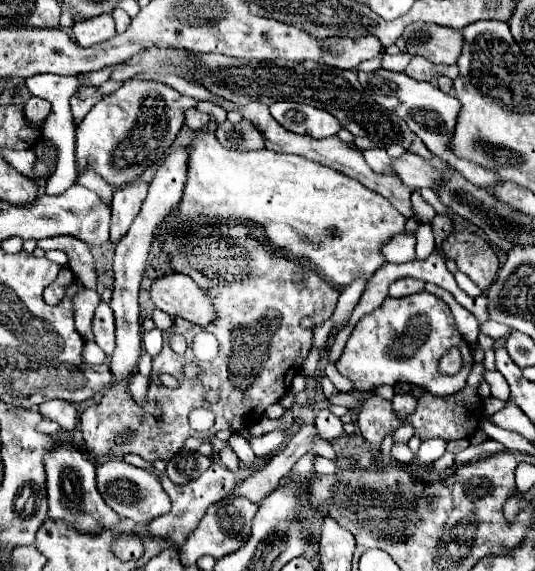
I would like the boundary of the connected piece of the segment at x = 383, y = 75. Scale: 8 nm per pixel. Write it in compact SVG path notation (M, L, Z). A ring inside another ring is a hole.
M379 68L375 72L359 72L359 82L361 82L363 90L377 104L381 104L383 108L387 108L391 112L397 112L397 116L407 122L409 130L415 132L435 156L439 156L443 162L447 162L451 168L455 168L469 182L473 182L479 188L487 188L487 190L491 190L495 184L501 182L497 172L491 172L483 166L461 160L451 152L451 138L453 138L453 130L455 130L457 116L461 110L461 104L457 98L441 92L437 86L433 86L429 82L419 82L419 80L409 78L403 72L391 72L391 70L383 70L383 68Z

